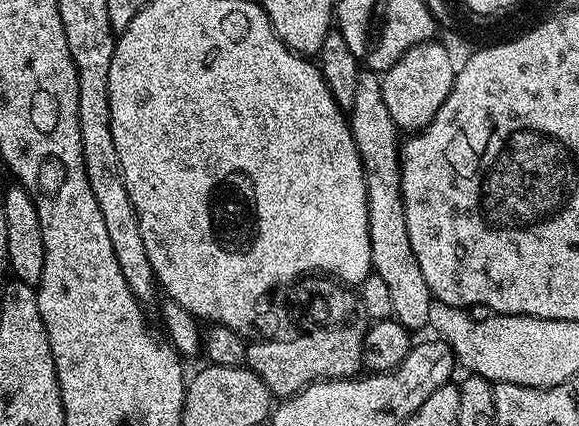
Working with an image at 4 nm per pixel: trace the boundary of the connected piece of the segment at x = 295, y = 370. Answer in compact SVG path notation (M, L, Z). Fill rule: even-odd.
M350 318L346 326L337 326L335 330L326 330L326 334L314 334L311 338L302 338L302 342L274 342L259 344L246 350L245 365L249 366L264 384L268 384L275 399L285 400L297 394L311 382L325 382L328 378L352 378L363 369L362 345L368 322L366 318Z

